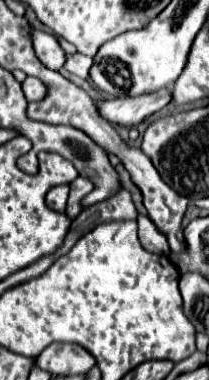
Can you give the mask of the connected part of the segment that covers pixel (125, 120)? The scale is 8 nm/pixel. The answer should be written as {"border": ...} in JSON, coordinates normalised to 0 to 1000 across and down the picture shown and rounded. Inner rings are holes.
{"border":[[[818,237],[732,242],[713,253],[646,253],[646,258],[531,258],[531,263],[464,263],[474,300],[531,321],[598,337],[636,337],[703,316],[722,300],[761,295],[780,279],[818,268]]]}

